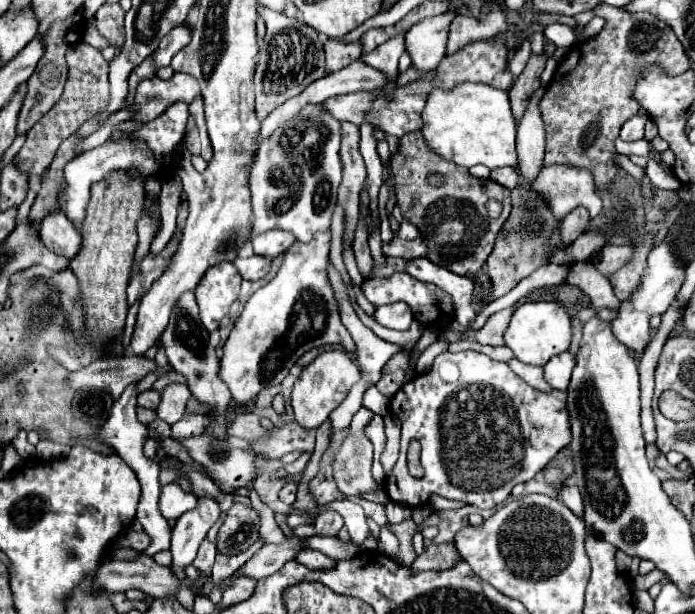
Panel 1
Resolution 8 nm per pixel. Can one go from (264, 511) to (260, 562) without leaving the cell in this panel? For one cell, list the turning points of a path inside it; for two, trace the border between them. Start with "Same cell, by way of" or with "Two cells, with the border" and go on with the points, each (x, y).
Two cells, with the border (265, 544), (282, 544), (287, 540), (287, 536), (284, 534), (284, 532), (282, 532), (282, 529), (278, 526), (278, 524), (276, 524), (275, 513)

